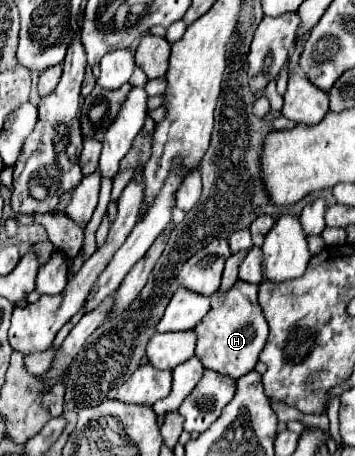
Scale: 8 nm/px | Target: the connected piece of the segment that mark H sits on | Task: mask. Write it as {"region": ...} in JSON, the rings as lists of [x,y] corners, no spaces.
{"region":[[[237,281],[225,299],[211,299],[209,315],[195,325],[197,349],[195,355],[201,359],[205,369],[229,375],[233,379],[243,377],[253,371],[257,357],[267,341],[267,321],[263,317],[261,305],[257,303],[257,285]]]}

